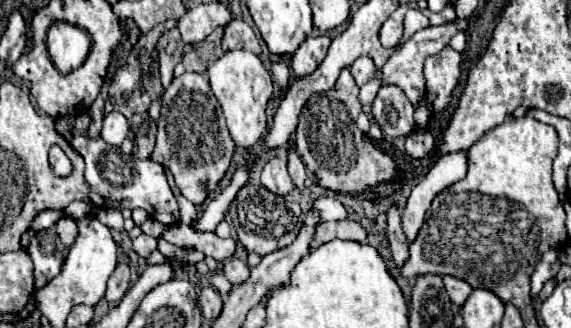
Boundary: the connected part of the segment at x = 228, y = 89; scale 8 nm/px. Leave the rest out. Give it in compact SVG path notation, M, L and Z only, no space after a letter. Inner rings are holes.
M229 51L209 67L209 81L221 103L233 141L241 147L253 147L267 129L265 107L273 93L273 81L261 59L249 51Z

